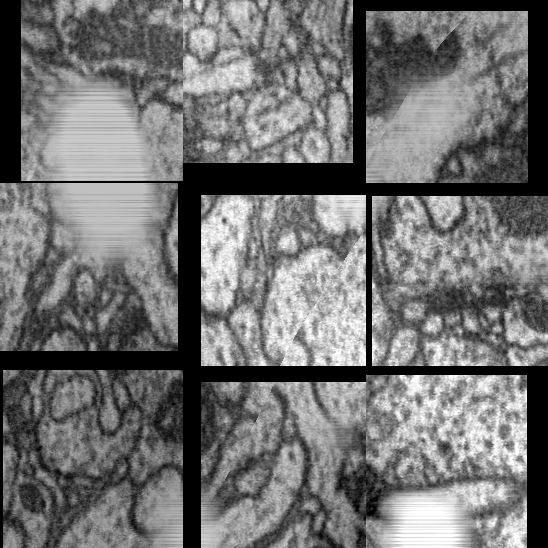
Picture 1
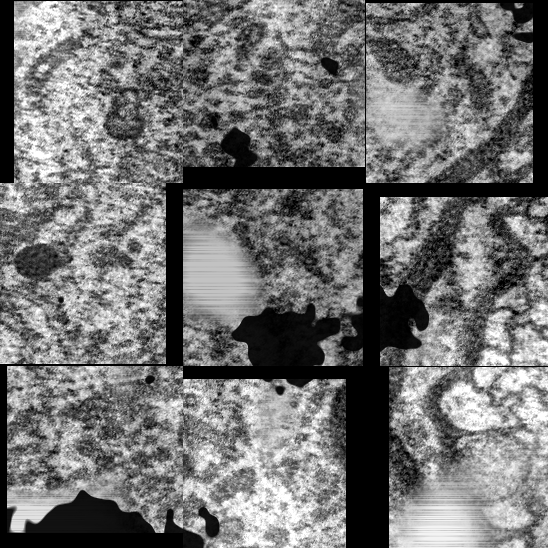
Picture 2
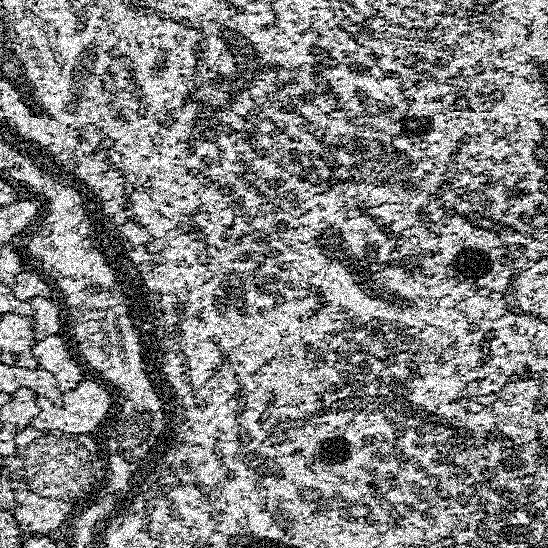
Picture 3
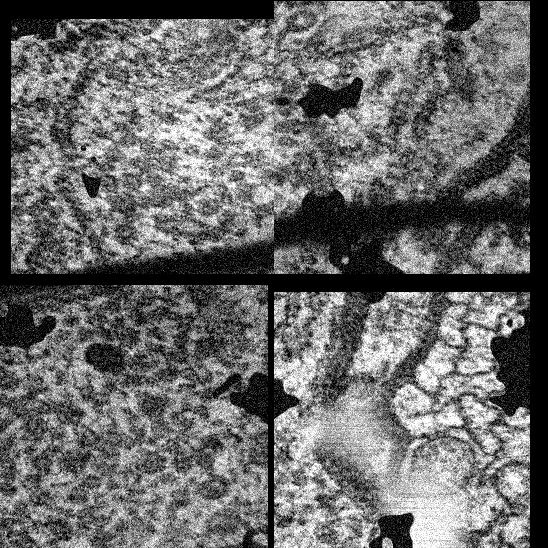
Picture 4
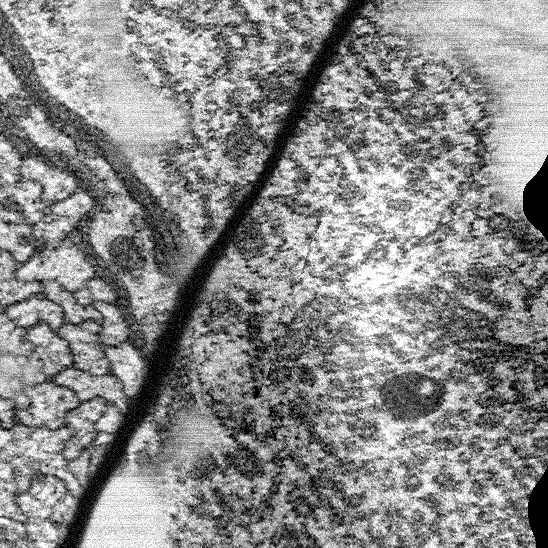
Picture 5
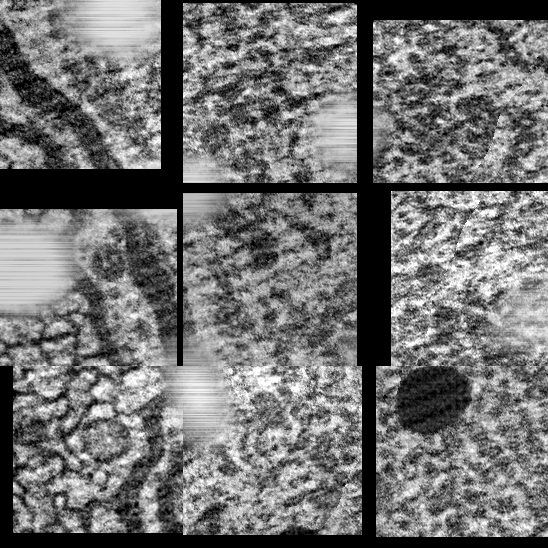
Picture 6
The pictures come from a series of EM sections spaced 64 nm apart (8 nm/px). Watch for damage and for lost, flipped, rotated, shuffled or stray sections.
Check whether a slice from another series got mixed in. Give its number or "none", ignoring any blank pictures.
1

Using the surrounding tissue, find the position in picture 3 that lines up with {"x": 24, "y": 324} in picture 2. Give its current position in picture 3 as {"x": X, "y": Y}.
{"x": 483, "y": 325}

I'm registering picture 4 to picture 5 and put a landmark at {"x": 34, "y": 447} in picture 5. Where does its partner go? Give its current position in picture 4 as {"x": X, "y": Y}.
{"x": 520, "y": 445}

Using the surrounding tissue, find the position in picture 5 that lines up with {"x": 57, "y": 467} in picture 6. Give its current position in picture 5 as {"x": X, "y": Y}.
{"x": 65, "y": 499}

